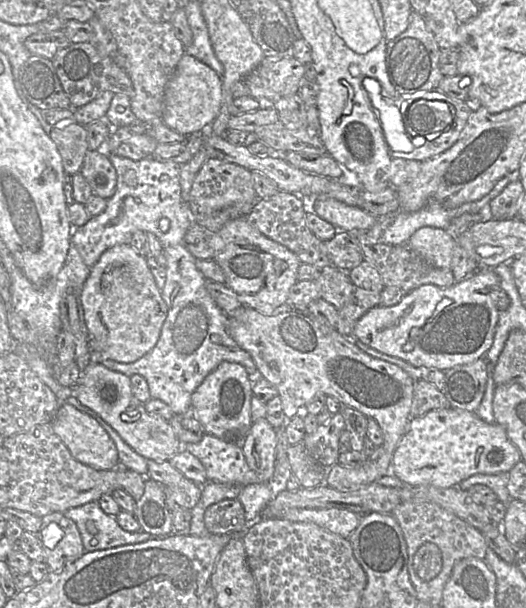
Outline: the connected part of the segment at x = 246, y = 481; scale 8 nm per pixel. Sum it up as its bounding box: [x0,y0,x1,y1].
[183,433,263,486]

